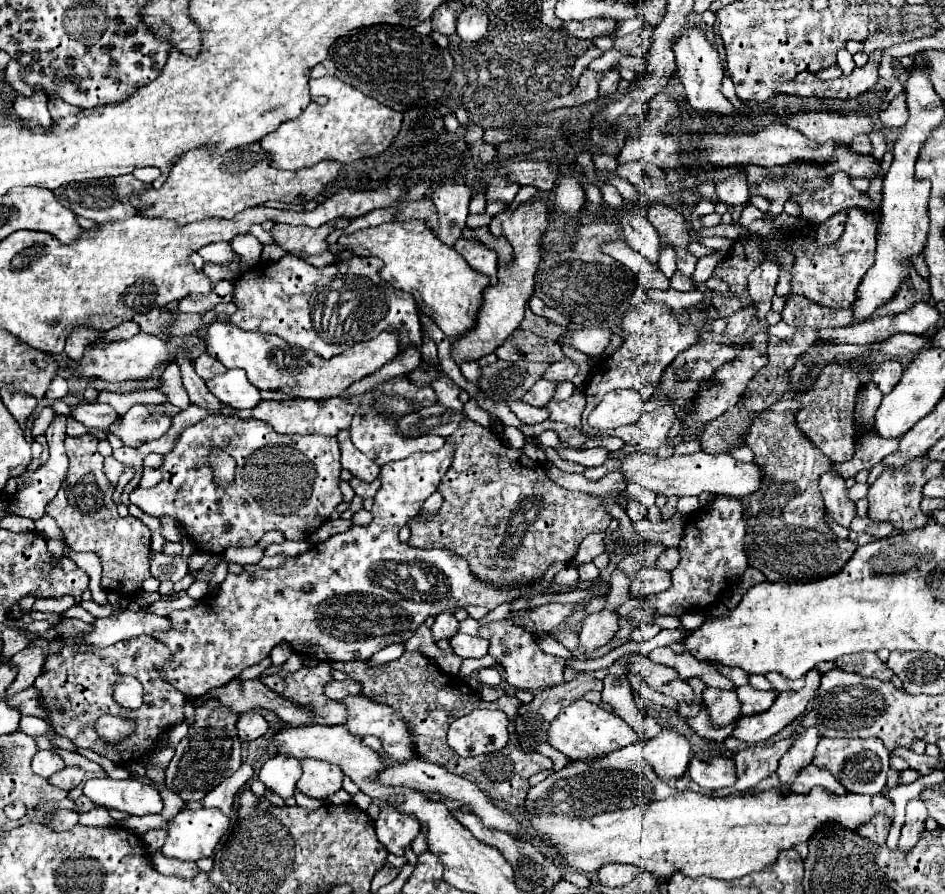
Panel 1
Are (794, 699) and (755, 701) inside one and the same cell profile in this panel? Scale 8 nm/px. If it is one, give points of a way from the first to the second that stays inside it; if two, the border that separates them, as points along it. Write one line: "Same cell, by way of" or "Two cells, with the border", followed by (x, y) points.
Two cells, with the border (741, 715), (746, 717), (763, 714), (774, 703), (774, 700), (777, 696), (777, 692)

